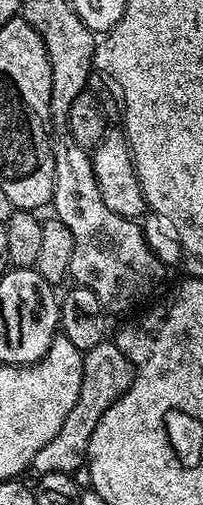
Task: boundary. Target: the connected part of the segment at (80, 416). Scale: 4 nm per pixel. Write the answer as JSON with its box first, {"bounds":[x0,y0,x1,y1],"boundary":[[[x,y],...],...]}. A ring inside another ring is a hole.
{"bounds":[31,340,133,476],"boundary":[[[106,340],[95,344],[95,348],[84,351],[83,354],[83,384],[79,388],[79,400],[71,412],[67,412],[67,420],[63,420],[63,426],[39,452],[35,452],[31,465],[34,475],[40,476],[51,472],[63,472],[64,474],[76,475],[77,469],[86,465],[89,457],[89,441],[91,432],[95,430],[95,424],[115,404],[123,392],[127,392],[129,385],[133,383],[133,365],[119,352],[116,341]]]}

